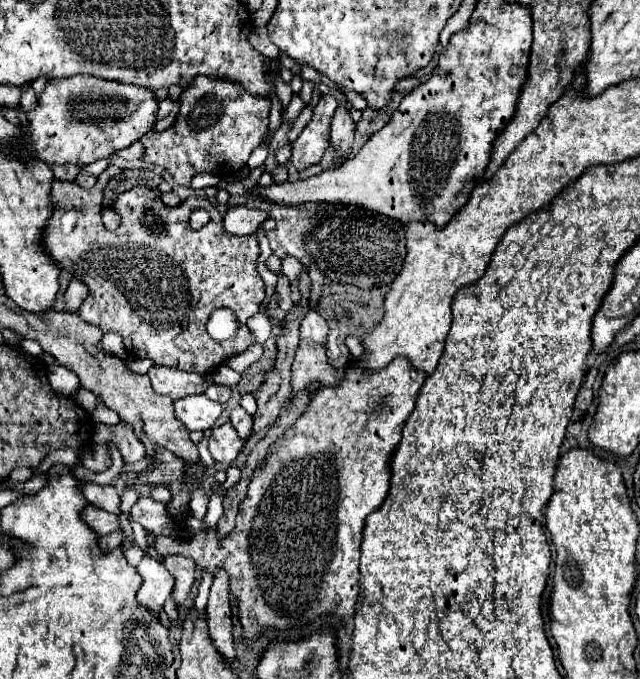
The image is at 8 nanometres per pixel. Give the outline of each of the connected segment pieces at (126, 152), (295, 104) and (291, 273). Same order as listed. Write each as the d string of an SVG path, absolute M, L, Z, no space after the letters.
M134 142L132 146L128 146L128 148L120 150L120 152L116 152L116 156L124 158L124 160L140 160L140 158L144 156L144 146L142 146L140 142Z
M292 92L292 100L290 100L290 104L288 104L286 112L282 114L282 120L284 120L284 122L290 122L290 120L294 120L294 118L296 118L296 116L302 112L302 108L304 108L304 102L300 100L298 92Z
M286 256L286 258L282 258L282 272L284 272L284 276L292 282L292 284L296 284L296 278L298 278L298 274L300 274L300 270L302 270L302 262L296 258L296 256Z

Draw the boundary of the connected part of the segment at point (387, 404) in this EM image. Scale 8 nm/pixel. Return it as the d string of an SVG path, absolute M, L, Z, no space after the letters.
M394 358L386 368L382 370L364 370L360 366L350 366L342 378L340 384L336 386L322 386L310 400L306 412L286 430L286 434L282 438L278 438L270 450L268 456L264 458L264 462L260 462L260 466L254 470L252 480L248 484L248 494L244 498L244 502L240 504L240 512L236 516L236 528L232 530L232 534L228 534L228 538L220 540L216 530L210 532L198 532L192 540L176 540L176 538L166 538L160 536L154 540L154 548L162 554L178 554L178 556L186 556L196 560L196 564L200 568L210 570L212 574L224 566L224 570L228 570L230 574L230 582L232 582L232 596L238 600L238 612L240 612L240 622L244 626L244 638L256 638L258 634L262 634L266 628L302 628L306 624L310 624L314 618L318 616L338 616L340 620L348 620L354 616L354 608L356 608L356 600L358 600L358 560L360 560L360 542L362 542L362 530L366 524L366 516L374 510L378 510L384 502L384 498L388 496L388 486L390 486L390 460L392 454L402 438L402 428L406 418L410 416L410 412L414 410L416 398L418 398L418 390L426 380L426 372L416 370L408 358Z

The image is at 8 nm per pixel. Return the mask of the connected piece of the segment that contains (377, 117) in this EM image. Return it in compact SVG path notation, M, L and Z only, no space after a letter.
M394 90L392 100L388 102L388 106L380 108L380 110L372 110L372 108L362 110L362 120L356 124L358 132L362 132L362 134L374 134L374 132L382 130L388 124L388 120L392 118L392 114L398 108L398 104L400 104L402 98L404 98L404 92Z

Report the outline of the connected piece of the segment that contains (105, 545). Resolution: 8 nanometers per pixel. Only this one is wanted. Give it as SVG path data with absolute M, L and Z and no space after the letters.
M118 530L118 532L112 532L112 534L108 534L108 536L102 536L98 544L100 544L100 548L102 548L102 550L112 550L112 548L120 546L122 538L124 538L124 534Z

